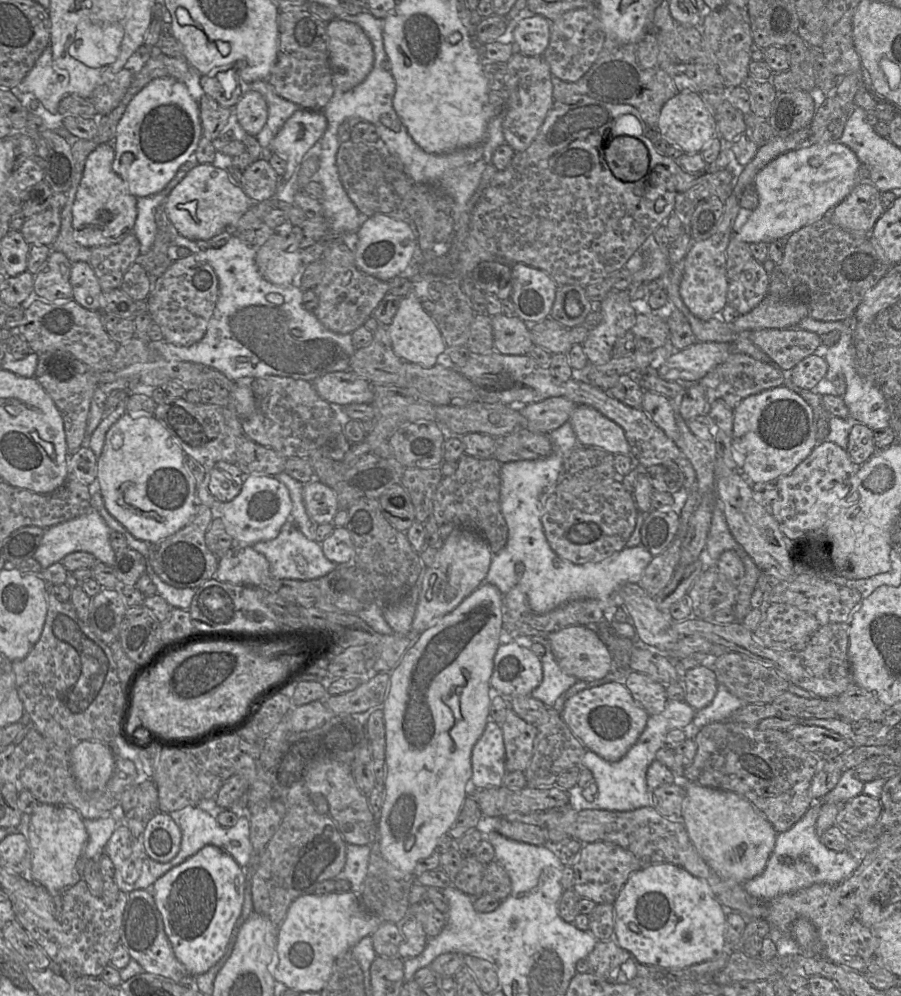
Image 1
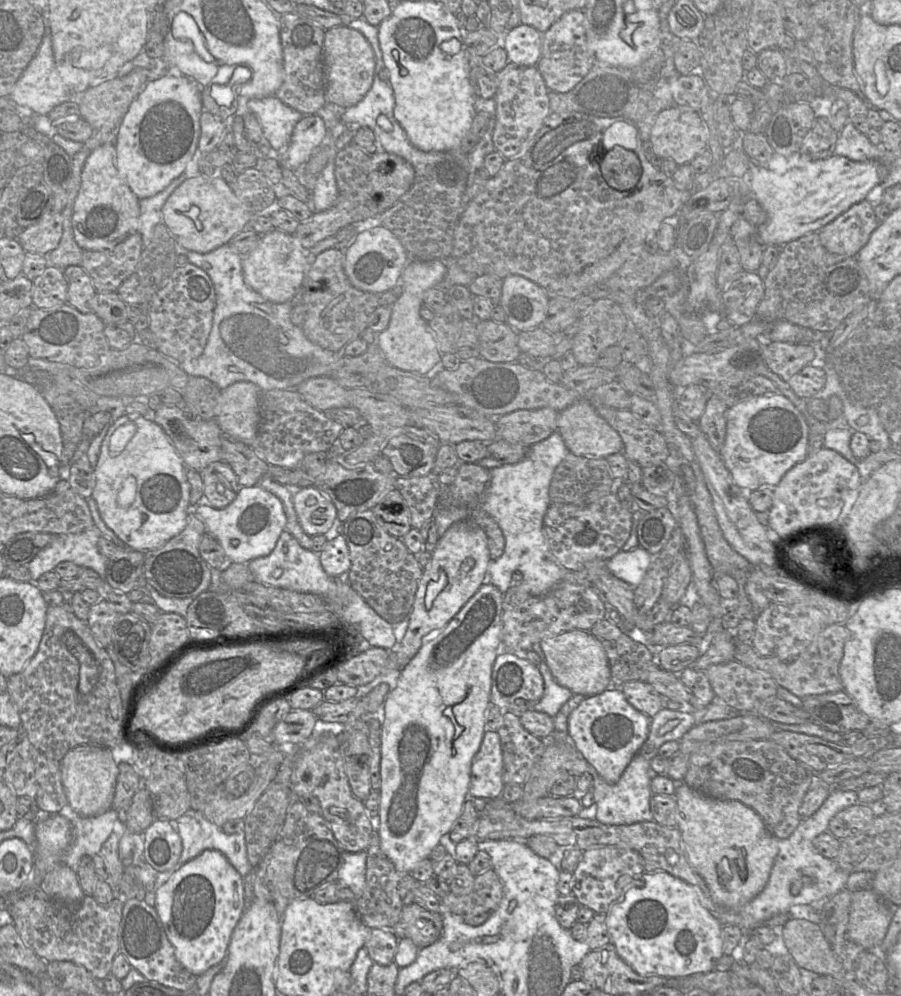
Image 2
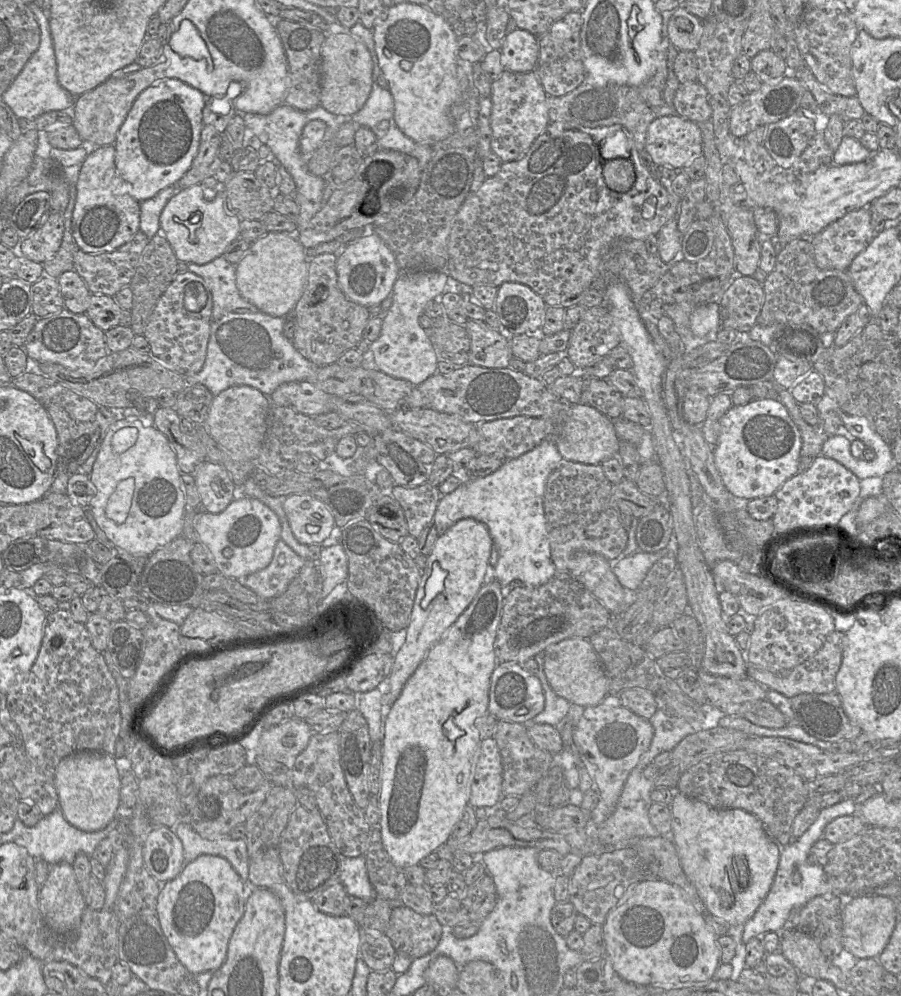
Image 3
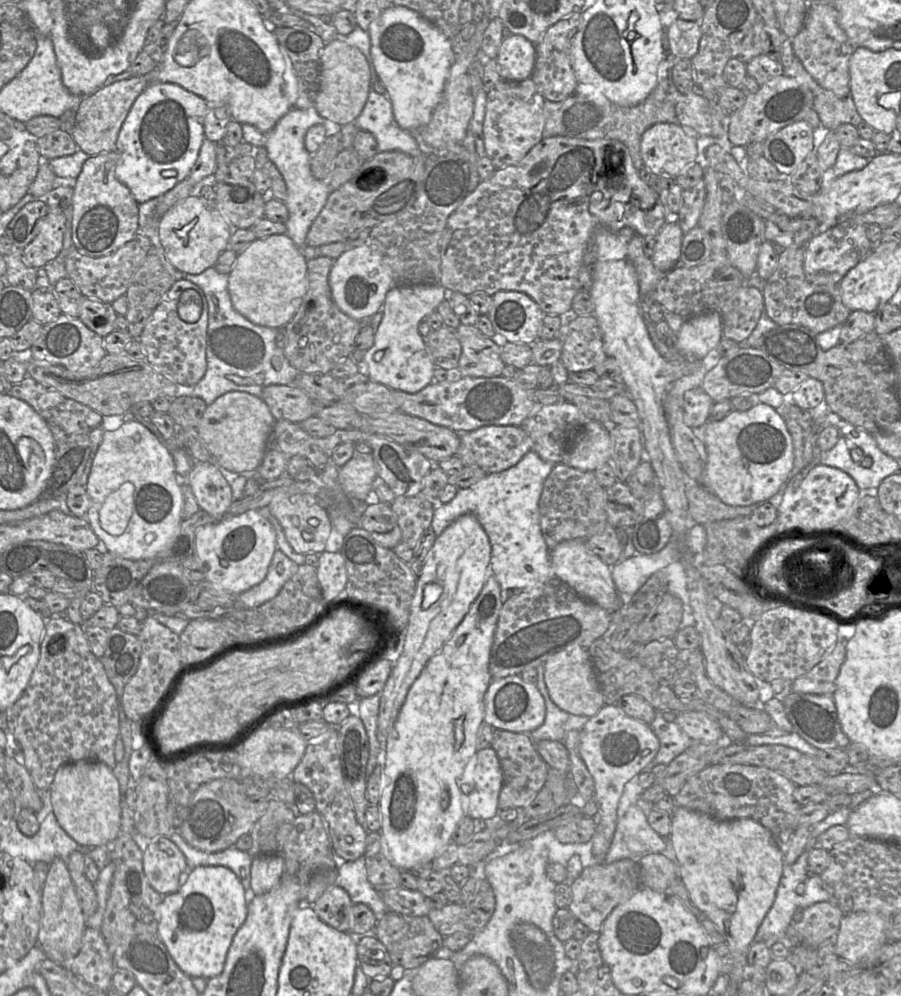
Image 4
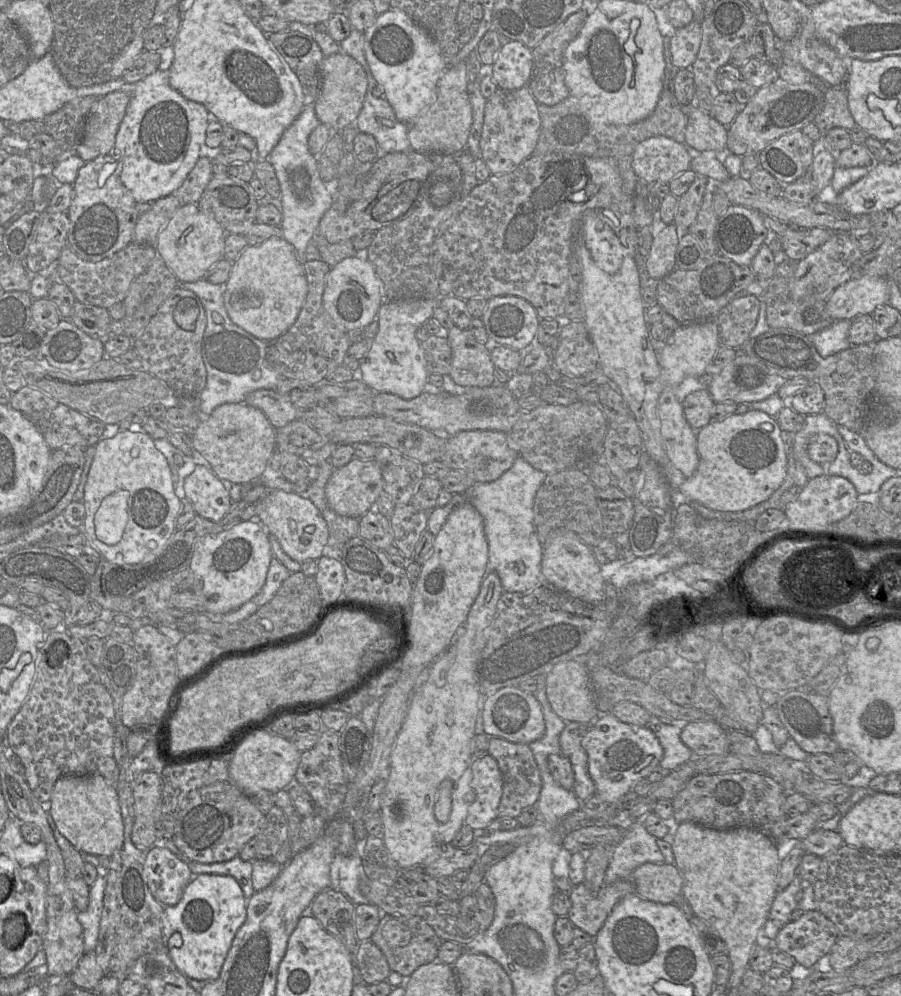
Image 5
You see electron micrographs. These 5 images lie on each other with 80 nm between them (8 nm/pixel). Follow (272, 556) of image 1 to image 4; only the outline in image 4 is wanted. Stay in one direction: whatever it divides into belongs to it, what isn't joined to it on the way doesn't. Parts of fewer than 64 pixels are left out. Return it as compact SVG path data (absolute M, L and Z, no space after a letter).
M277 549L265 579L237 596L232 608L252 609L278 595L284 584L297 572L299 565Z

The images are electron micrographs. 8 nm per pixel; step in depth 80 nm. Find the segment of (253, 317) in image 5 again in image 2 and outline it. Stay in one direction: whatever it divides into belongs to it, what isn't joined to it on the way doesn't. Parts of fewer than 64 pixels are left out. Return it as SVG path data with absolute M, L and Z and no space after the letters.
M273 229L260 237L257 246L242 256L242 272L245 284L273 303L293 300L300 290L307 273L306 250L294 235Z

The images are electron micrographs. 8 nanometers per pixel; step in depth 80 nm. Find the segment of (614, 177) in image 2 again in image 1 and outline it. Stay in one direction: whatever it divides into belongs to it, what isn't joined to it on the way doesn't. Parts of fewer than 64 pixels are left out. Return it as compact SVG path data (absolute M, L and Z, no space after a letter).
M632 136L609 138L605 160L612 174L623 182L636 182L646 173L649 153L644 143Z

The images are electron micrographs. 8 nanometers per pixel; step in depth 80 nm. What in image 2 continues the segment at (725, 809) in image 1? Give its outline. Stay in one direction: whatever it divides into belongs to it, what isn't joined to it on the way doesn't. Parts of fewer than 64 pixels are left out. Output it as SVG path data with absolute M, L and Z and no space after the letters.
M677 784L677 825L689 864L704 879L712 900L729 909L740 908L750 902L766 886L779 851L779 839L766 826L761 816L749 806L736 800L709 797L688 786Z

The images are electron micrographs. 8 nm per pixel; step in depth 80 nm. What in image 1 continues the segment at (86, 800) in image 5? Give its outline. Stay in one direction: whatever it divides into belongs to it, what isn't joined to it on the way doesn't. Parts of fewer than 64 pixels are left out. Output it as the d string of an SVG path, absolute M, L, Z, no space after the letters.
M84 740L70 752L72 773L84 792L102 789L112 776L115 756L111 747L94 740Z

